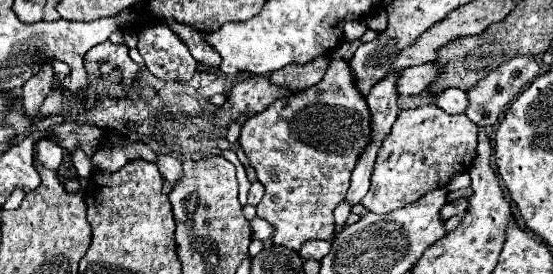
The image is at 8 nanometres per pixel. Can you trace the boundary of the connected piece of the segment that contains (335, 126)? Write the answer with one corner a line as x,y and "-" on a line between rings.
342,48
332,54
332,62
326,70
326,76
296,94
280,98
270,104
262,114
254,114
242,126
240,146
246,152
250,164
254,166
258,180
264,184
266,194
258,208
258,218
268,220
276,232
272,236
274,244
282,244
290,250
300,250
310,240
330,240
334,234
334,208
344,200
352,170
358,162
362,148
370,144
372,126
370,126
370,108
366,98
354,84
354,74
348,62
342,56

